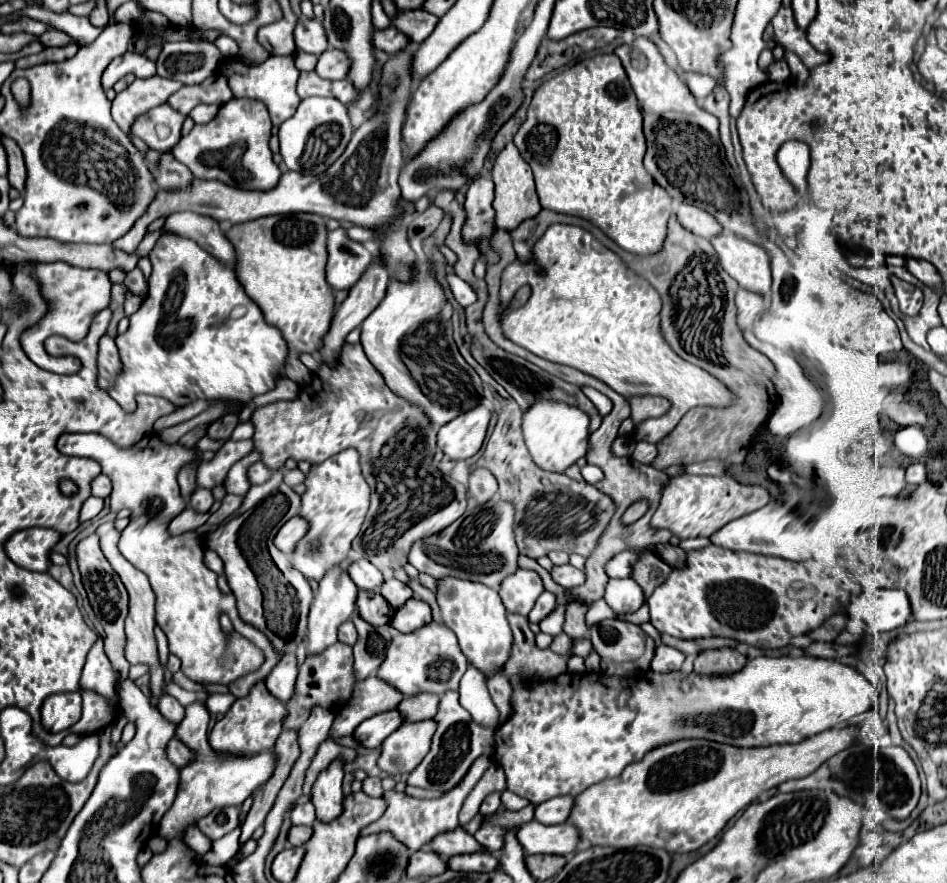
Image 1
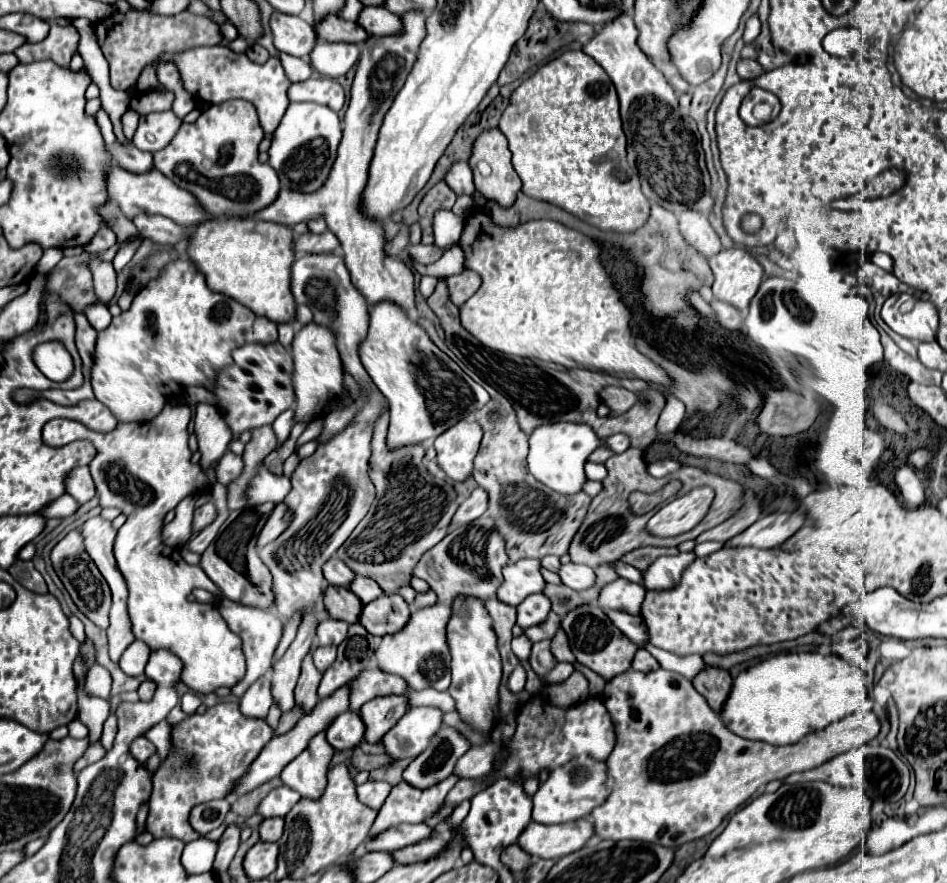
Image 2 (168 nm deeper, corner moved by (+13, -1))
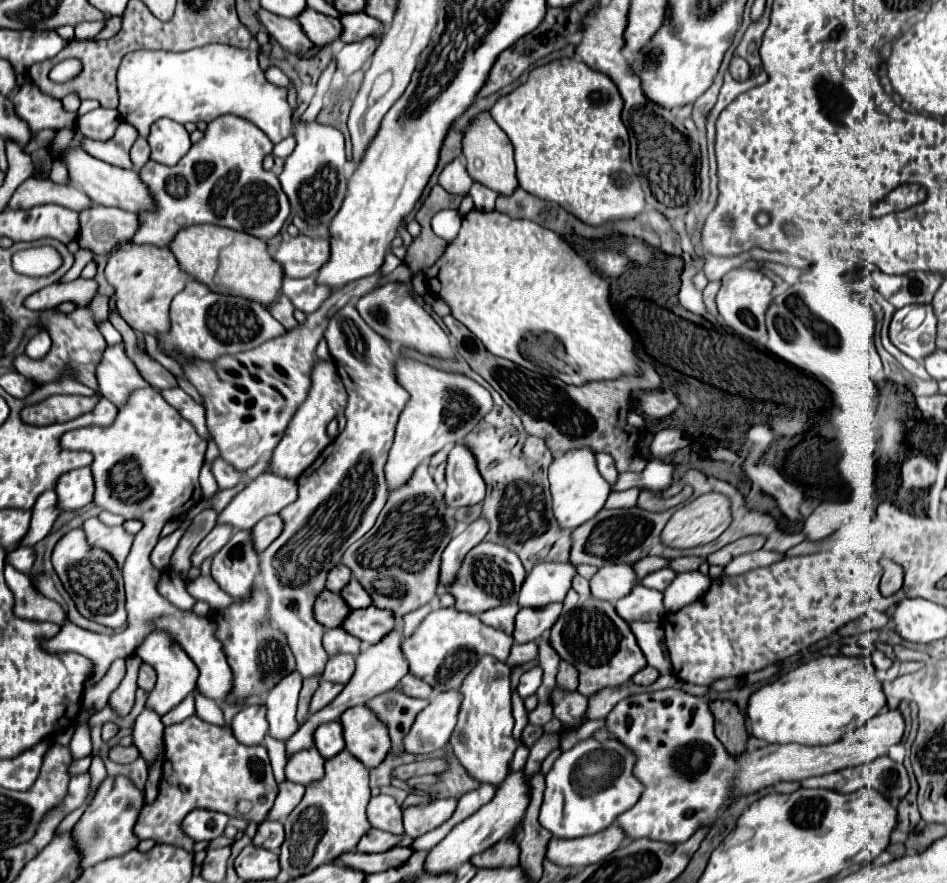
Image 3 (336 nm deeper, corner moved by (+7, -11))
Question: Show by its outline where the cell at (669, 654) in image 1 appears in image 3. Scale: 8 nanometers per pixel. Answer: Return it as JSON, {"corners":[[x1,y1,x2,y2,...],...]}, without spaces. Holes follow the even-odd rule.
{"corners":[[646,665,644,669,640,669,640,671,632,677,632,683,634,683,634,685,644,685,644,687,648,687,648,685,652,685,656,679,658,679,658,671]]}

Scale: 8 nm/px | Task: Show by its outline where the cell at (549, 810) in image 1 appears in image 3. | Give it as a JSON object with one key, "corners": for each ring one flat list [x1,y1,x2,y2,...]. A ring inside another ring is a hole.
{"corners":[[612,735,606,741,596,741,594,737,588,737,576,743,572,749,564,751,554,761,554,767,546,775,546,793,540,809,540,825,548,829,556,839,576,839,604,831,614,823,614,819,618,819,624,811,634,807,634,803,640,799,644,791,644,785,632,773,634,763,636,755,628,751,628,747,624,747,624,743,620,743]]}

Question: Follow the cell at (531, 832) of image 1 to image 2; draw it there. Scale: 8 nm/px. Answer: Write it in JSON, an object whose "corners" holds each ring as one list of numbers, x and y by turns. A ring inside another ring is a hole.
{"corners":[[576,819,558,825,530,823,522,831,522,837,518,837,518,845,522,845,528,855,536,855,542,859,560,859,582,849,582,845,592,835,594,827,588,819]]}

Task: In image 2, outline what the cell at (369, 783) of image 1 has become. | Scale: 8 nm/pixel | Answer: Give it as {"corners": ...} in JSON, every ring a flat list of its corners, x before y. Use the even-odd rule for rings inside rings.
{"corners":[[366,781,364,785,356,787,356,793,364,805,368,805,372,809,380,809,382,803,386,801,390,789,392,789,392,785,384,783,384,781]]}

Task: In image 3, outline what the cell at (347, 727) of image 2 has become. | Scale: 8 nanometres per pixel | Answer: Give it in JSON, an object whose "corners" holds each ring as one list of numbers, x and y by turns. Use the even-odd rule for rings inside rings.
{"corners":[[338,721,332,723,322,723,316,729,316,749,320,751,320,755,324,759,334,757,336,753,340,753,344,749,344,737,342,737,342,727]]}

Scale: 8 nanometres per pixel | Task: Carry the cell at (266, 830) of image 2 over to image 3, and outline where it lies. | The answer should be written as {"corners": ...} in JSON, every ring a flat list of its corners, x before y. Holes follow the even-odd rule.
{"corners":[[264,821,258,825,258,831,252,839,256,847,264,847,270,851,276,851,284,841,284,827,280,821]]}

